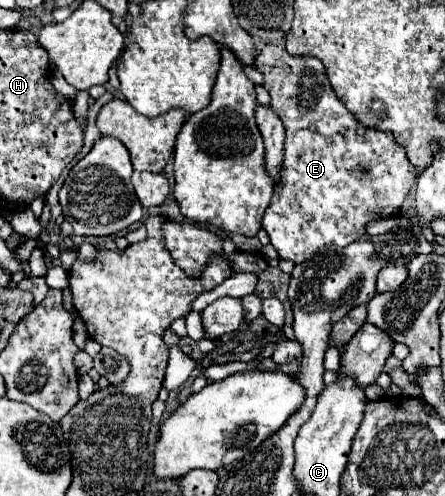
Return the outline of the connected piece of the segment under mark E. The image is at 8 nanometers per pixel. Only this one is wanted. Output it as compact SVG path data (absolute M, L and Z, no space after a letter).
M266 44L256 56L256 66L264 74L264 88L272 98L270 106L274 106L286 128L280 182L274 188L272 202L266 208L262 222L270 236L270 244L276 248L280 258L300 264L306 258L312 258L322 246L348 246L362 238L368 222L398 216L418 178L416 168L406 156L406 148L398 144L390 132L366 128L356 122L356 118L336 98L318 58L290 56L284 46Z

